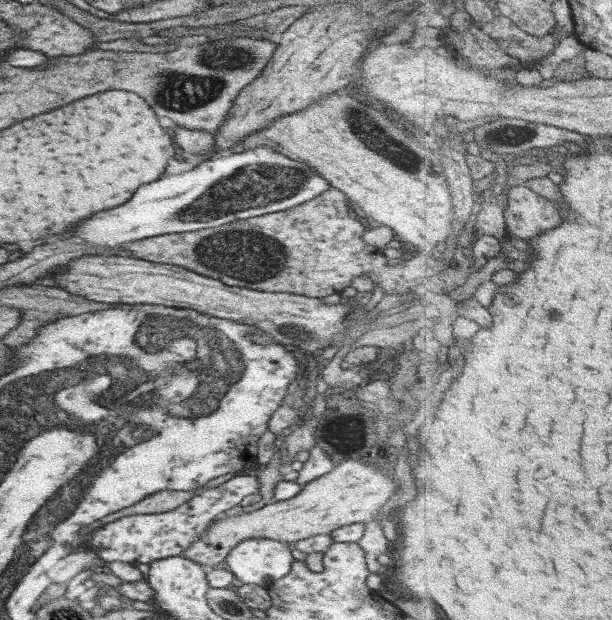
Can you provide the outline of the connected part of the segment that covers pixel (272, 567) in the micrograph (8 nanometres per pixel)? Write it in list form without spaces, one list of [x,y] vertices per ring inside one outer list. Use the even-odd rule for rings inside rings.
[[[245,539],[229,549],[223,567],[234,575],[235,584],[266,587],[289,573],[291,548],[273,539]]]

